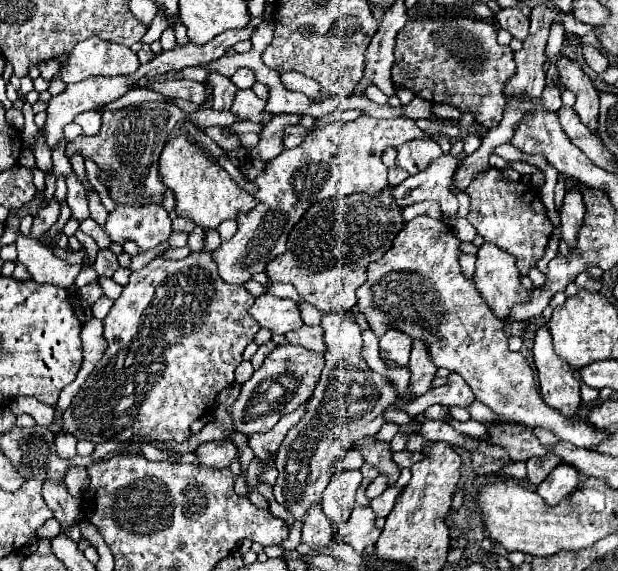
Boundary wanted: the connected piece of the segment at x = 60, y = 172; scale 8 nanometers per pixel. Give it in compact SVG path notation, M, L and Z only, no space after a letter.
M64 140L62 148L58 148L58 152L54 152L54 154L52 154L52 160L54 160L54 174L56 174L58 178L66 178L66 176L70 176L70 174L72 174L72 166L70 166L70 162L68 162L66 154L64 154L66 144L68 144L68 142Z

